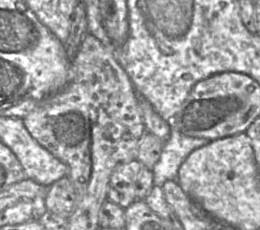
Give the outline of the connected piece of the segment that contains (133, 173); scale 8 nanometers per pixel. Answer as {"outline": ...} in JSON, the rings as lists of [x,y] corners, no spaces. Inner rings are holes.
{"outline":[[[137,159],[116,167],[110,177],[107,201],[123,209],[133,204],[137,200],[137,180],[144,168]]]}

